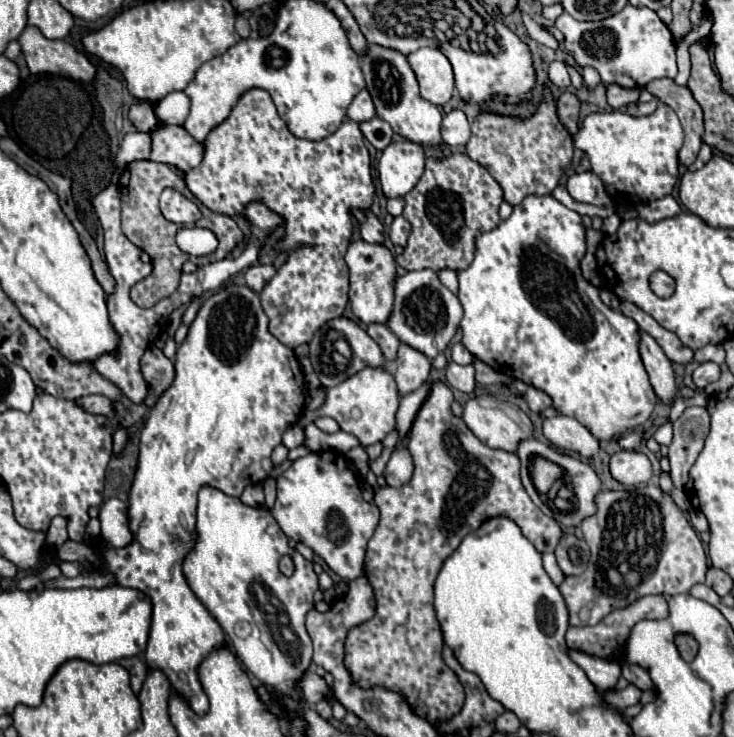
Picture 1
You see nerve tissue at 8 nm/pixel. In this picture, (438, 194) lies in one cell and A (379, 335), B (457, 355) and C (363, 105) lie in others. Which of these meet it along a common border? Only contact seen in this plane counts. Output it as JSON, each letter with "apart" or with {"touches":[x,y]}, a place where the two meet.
{"A":"apart","B":"apart","C":"apart"}

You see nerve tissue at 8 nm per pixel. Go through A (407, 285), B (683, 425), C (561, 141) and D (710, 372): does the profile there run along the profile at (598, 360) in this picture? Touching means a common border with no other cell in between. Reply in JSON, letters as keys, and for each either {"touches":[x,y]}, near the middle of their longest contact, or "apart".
{"A":{"touches":[463,311]},"B":"apart","C":{"touches":[531,194]},"D":"apart"}

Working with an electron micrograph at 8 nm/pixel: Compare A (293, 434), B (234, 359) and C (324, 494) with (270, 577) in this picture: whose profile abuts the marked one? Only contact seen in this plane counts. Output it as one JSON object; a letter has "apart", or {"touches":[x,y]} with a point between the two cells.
{"A":"apart","B":{"touches":[190,550]},"C":{"touches":[278,524]}}

